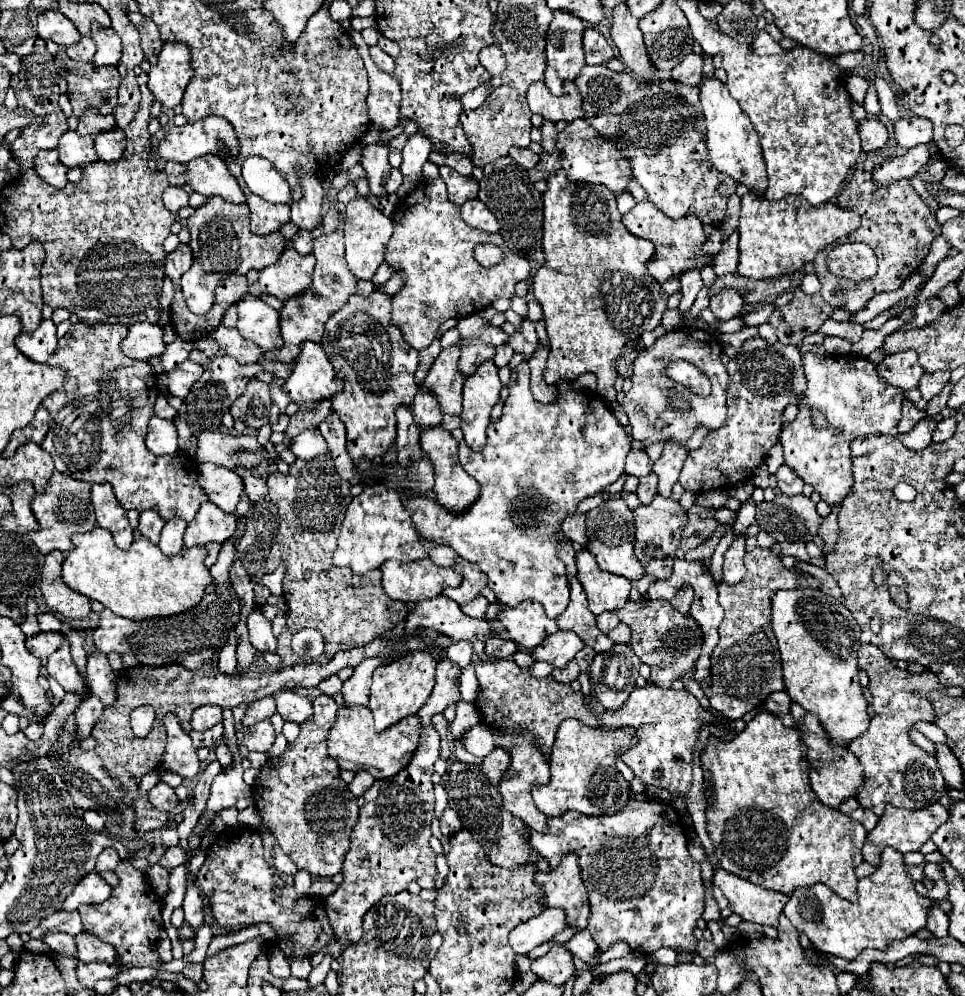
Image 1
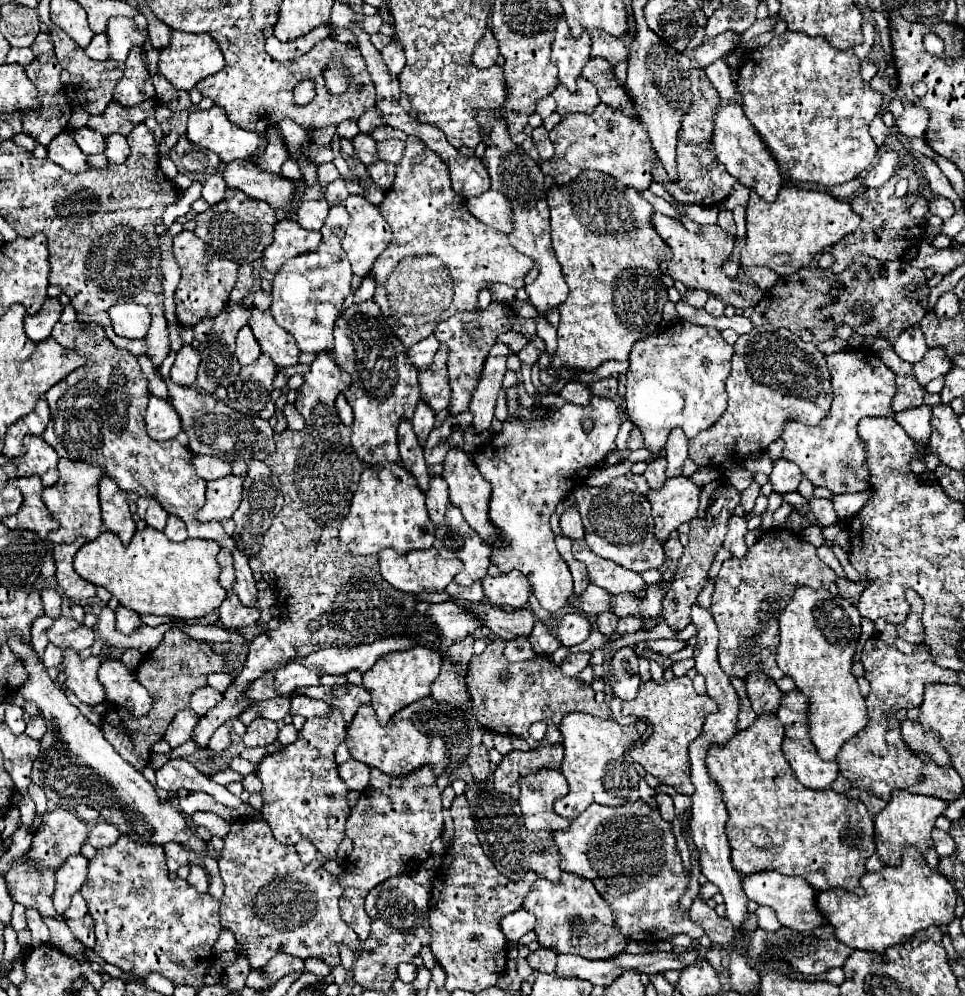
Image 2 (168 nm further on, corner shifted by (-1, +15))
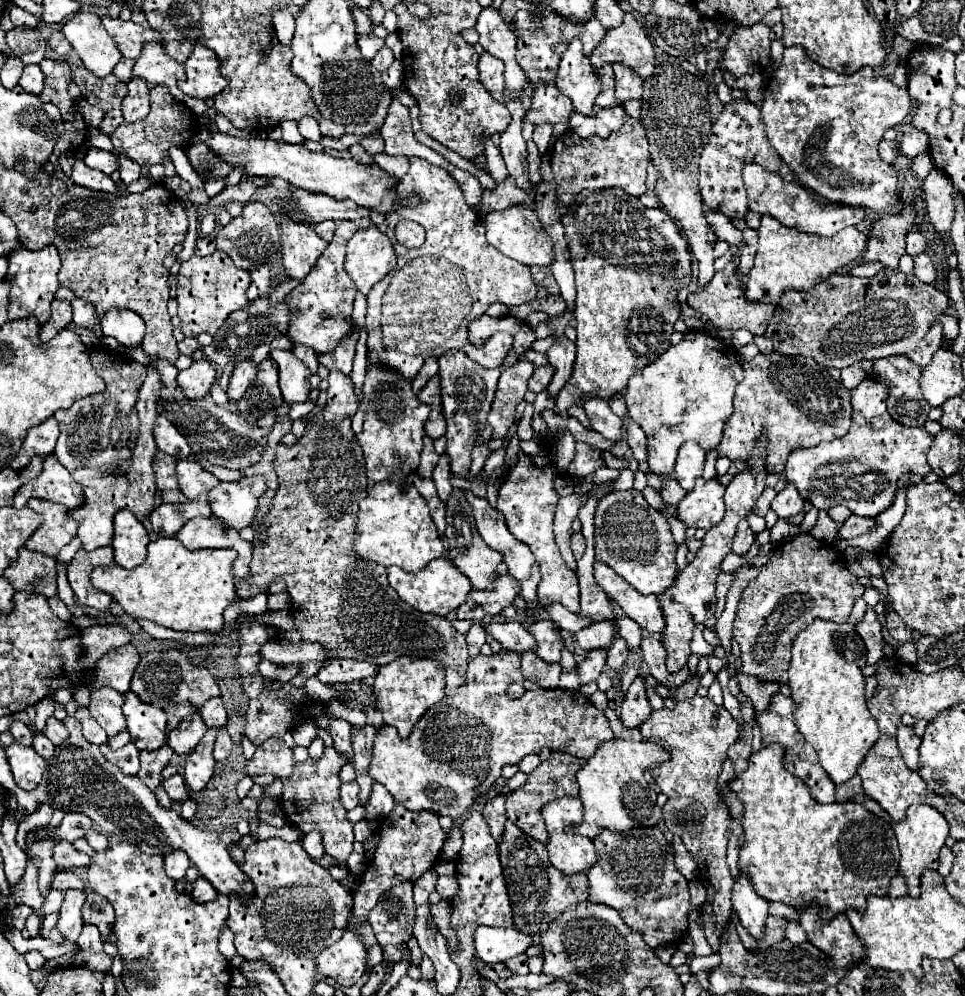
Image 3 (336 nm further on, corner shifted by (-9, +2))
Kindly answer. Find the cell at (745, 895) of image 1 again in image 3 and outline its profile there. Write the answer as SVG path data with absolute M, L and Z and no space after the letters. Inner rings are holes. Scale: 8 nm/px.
M814 904L804 906L800 914L800 924L808 934L808 940L818 946L824 954L828 954L836 968L846 968L854 962L860 962L864 958L864 944L860 938L856 938L846 914L838 914L830 920L830 924L824 924L818 918L818 910L814 910Z

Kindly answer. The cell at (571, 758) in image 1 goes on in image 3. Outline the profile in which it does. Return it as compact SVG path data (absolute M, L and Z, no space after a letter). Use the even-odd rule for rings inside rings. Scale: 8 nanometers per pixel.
M618 738L604 742L576 774L580 784L580 800L584 804L584 822L578 826L578 830L570 830L570 834L582 834L592 840L604 828L612 832L626 832L636 826L656 826L662 818L662 808L656 804L656 792L650 788L646 772L648 768L668 760L670 754L656 742L634 742Z

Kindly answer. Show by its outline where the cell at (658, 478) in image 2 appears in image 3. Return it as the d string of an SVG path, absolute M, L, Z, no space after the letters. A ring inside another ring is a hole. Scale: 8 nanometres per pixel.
M666 478L664 480L664 486L662 486L662 500L664 500L664 504L668 504L668 506L678 506L678 502L686 496L688 492L676 482L676 480L672 480L672 478Z

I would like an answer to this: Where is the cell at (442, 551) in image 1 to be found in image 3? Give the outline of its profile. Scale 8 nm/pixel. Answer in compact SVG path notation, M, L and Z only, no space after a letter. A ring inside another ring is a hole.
M442 454L438 466L434 468L434 474L432 474L432 480L434 480L436 488L438 488L438 496L440 496L442 500L444 500L446 496L450 496L450 492L452 492L450 476L452 476L452 472L450 472L450 456L448 456L448 454Z

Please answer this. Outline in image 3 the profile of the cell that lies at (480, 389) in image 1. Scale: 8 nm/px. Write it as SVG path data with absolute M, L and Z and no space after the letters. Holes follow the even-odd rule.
M528 360L516 362L512 368L506 368L498 380L496 398L488 414L488 424L494 428L494 438L504 438L508 428L514 422L516 406L524 400L528 390L528 378L534 372L534 364Z

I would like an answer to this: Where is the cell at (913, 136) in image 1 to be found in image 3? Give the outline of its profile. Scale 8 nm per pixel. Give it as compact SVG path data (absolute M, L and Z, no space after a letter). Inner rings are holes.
M908 130L900 136L900 148L902 152L908 156L908 158L914 158L922 152L928 152L928 146L926 146L926 134L922 134L922 130Z

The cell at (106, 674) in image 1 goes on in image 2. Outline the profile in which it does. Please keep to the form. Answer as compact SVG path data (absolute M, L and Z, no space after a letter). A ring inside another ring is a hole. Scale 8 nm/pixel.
M106 659L100 663L98 679L106 689L106 699L114 705L128 707L134 717L144 717L152 709L152 697L146 689L136 681L134 673L130 673L122 661Z

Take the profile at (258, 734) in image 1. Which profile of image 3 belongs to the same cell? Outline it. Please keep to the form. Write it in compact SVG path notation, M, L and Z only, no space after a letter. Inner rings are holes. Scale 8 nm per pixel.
M270 738L262 746L258 746L252 760L248 760L246 776L254 778L260 774L272 774L280 780L286 780L286 778L290 778L294 764L296 764L294 754L284 744L284 740L282 738Z

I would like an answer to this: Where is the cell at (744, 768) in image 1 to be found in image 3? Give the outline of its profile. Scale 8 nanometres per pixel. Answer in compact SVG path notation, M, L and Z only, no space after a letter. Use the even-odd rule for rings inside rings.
M766 746L758 754L752 754L746 772L730 782L730 790L736 792L744 804L742 828L746 838L740 850L742 872L750 878L756 894L768 902L784 902L796 910L804 908L808 902L818 904L824 922L830 922L848 908L864 912L866 898L870 894L888 896L890 880L898 876L900 852L892 826L854 802L818 804L812 800L810 788L784 770L782 756L782 746Z

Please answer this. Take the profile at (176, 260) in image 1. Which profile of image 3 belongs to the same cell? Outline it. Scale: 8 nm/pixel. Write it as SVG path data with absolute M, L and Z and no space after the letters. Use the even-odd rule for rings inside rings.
M214 252L210 256L192 256L188 262L180 266L180 272L176 276L178 290L178 316L182 318L182 332L184 336L196 338L198 334L216 334L220 326L226 322L228 314L246 306L246 290L250 286L250 276L246 270L236 268L228 254Z

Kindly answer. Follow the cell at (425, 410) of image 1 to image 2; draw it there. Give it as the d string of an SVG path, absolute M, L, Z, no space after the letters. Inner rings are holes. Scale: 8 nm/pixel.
M420 399L420 403L416 405L416 413L412 417L412 425L414 425L414 433L418 437L418 441L424 445L428 433L432 431L434 427L434 409L428 405L428 401Z

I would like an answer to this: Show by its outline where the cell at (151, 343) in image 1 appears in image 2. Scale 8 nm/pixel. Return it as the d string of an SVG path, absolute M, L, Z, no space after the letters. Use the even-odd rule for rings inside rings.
M120 303L108 311L112 329L116 335L126 339L144 339L150 329L150 313L146 307L136 303Z

